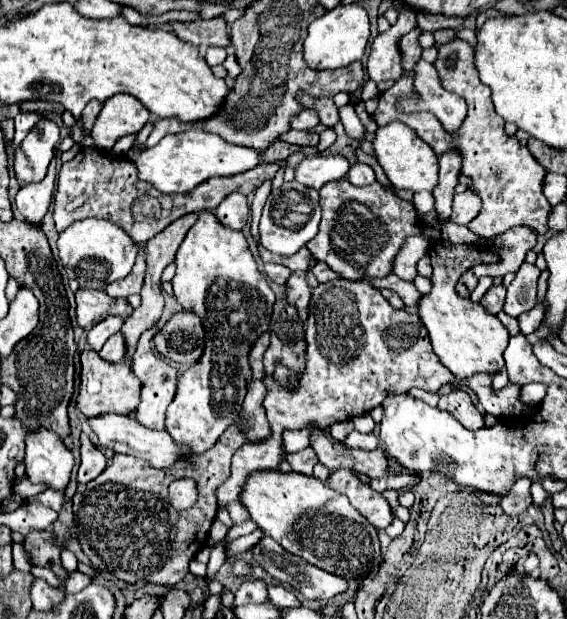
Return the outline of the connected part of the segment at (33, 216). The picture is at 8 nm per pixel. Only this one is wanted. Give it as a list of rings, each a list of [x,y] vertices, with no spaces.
[[[58,155],[52,159],[52,163],[48,167],[48,175],[40,183],[32,183],[32,185],[20,187],[20,191],[16,195],[18,211],[32,225],[38,225],[42,221],[42,217],[46,215],[46,211],[48,211],[48,207],[52,203],[52,195],[54,195],[54,187],[56,187],[56,177],[58,177],[56,163],[58,163]]]

